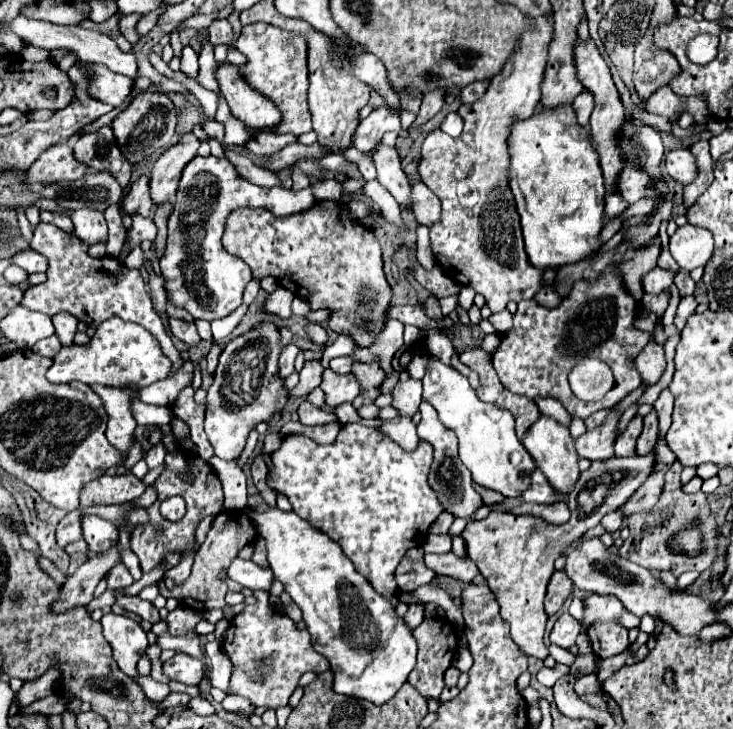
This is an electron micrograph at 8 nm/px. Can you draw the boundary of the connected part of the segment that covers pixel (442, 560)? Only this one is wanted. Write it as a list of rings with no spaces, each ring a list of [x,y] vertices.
[[[452,551],[442,555],[425,554],[424,562],[438,575],[448,575],[468,583],[478,575],[478,567],[468,557],[456,557]]]

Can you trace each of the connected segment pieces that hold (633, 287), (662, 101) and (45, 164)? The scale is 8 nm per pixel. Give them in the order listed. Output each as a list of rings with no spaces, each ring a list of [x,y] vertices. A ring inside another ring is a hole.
[[[660,237],[652,239],[648,245],[640,247],[640,249],[628,249],[622,263],[620,263],[620,271],[622,271],[622,279],[626,289],[634,295],[636,301],[642,299],[644,289],[642,289],[642,277],[656,267],[656,259],[660,255]]]
[[[670,87],[658,89],[644,103],[644,107],[646,107],[646,111],[666,117],[666,119],[670,119],[674,115],[690,113],[690,115],[694,115],[694,123],[704,123],[710,117],[710,109],[708,109],[708,103],[704,101],[704,97],[682,97],[682,95],[676,95]]]
[[[53,145],[30,165],[28,181],[42,185],[62,179],[78,179],[86,175],[86,169],[84,163],[76,161],[72,149],[54,149]]]

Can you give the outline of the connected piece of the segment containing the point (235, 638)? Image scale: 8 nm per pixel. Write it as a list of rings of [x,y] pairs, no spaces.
[[[266,593],[264,599],[258,599],[254,605],[246,605],[246,609],[230,621],[224,651],[232,661],[230,691],[250,699],[254,707],[264,709],[288,705],[292,691],[306,671],[324,673],[330,667],[326,657],[316,653],[312,647],[308,631],[298,629],[286,613],[272,607]]]

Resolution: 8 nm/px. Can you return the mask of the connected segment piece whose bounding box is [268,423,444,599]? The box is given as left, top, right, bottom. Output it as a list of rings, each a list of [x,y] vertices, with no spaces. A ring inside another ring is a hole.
[[[348,423],[340,429],[332,445],[318,445],[304,435],[284,437],[280,449],[270,455],[272,469],[268,473],[268,485],[290,499],[294,513],[340,543],[342,551],[354,563],[358,573],[368,579],[376,593],[392,599],[398,591],[394,569],[410,547],[424,543],[430,525],[444,511],[444,505],[428,483],[432,455],[432,445],[422,439],[414,451],[404,451],[398,443],[390,441],[390,437],[382,435],[380,431],[360,423]]]

